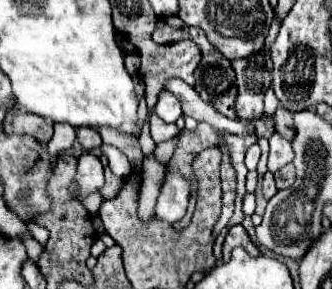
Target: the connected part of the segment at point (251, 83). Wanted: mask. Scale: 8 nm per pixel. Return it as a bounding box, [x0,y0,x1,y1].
[232,51,270,119]

